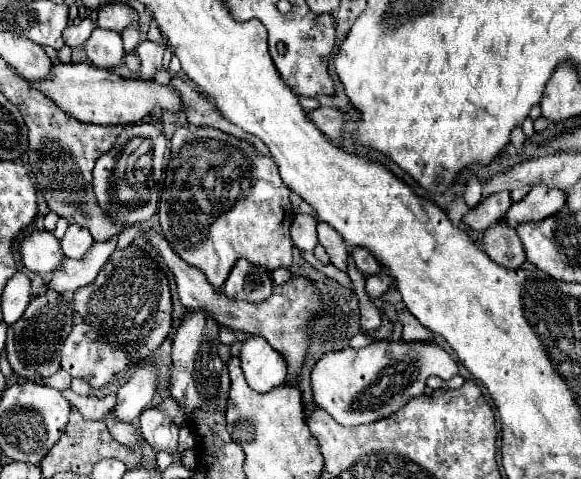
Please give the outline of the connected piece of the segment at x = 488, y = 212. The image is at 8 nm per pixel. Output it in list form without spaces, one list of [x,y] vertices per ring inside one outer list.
[[[496,192],[482,200],[478,206],[474,206],[472,210],[468,210],[462,222],[472,230],[486,230],[492,222],[502,220],[510,206],[512,206],[510,192]]]

